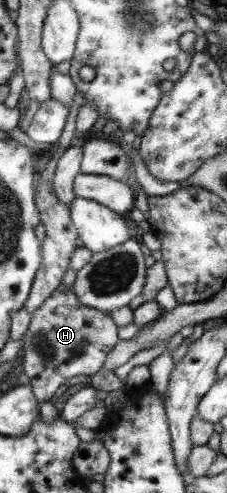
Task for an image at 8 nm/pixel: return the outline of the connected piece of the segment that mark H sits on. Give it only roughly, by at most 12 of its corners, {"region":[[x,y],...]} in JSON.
{"region":[[56,287],[22,335],[38,403],[92,376],[120,340],[112,317]]}

